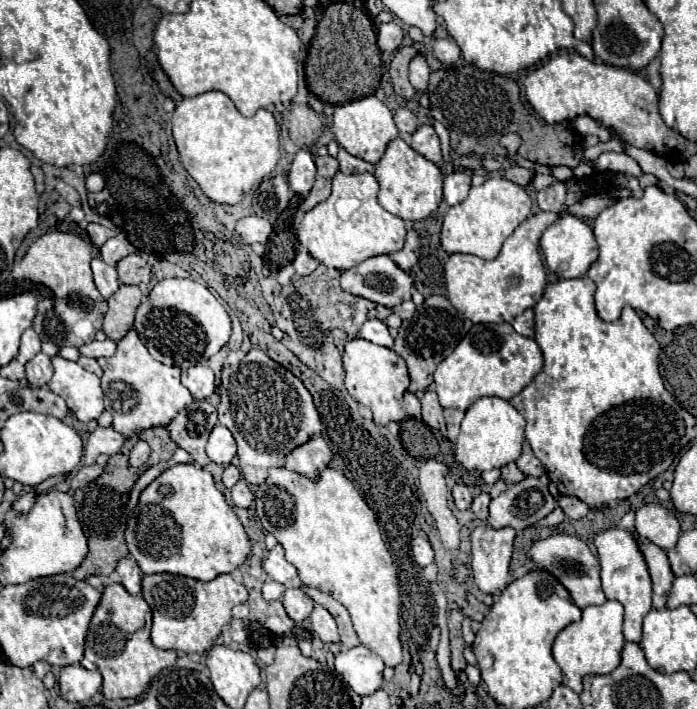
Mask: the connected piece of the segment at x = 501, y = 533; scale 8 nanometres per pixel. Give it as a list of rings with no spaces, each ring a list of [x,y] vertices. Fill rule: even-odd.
[[[476,527],[472,531],[472,573],[480,591],[494,595],[510,581],[508,567],[514,535],[516,531],[512,527]]]

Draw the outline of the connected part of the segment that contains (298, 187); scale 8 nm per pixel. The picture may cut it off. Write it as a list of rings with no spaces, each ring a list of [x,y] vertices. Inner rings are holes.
[[[300,149],[292,161],[292,169],[288,173],[288,183],[290,189],[306,197],[314,185],[316,177],[316,165],[312,159],[312,153],[308,149]]]

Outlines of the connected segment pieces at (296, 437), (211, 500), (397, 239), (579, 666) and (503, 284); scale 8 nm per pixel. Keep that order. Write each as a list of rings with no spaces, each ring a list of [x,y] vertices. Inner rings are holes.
[[[250,349],[238,365],[222,369],[218,393],[218,419],[232,431],[238,443],[240,469],[250,485],[264,483],[270,467],[282,467],[288,451],[306,443],[322,429],[320,415],[308,389],[288,369],[272,361],[262,349]]]
[[[194,463],[172,465],[142,491],[140,515],[134,535],[136,541],[132,541],[128,549],[144,573],[176,573],[198,581],[212,581],[222,573],[232,573],[238,569],[250,555],[250,539],[234,509],[218,491],[212,473]]]
[[[338,171],[332,181],[332,195],[310,209],[298,225],[298,241],[308,253],[334,269],[350,269],[376,255],[392,255],[404,247],[406,225],[378,203],[378,181],[372,173],[346,175]]]
[[[606,601],[600,607],[586,607],[582,609],[582,619],[578,623],[570,623],[564,627],[552,645],[552,655],[564,675],[564,685],[570,687],[574,693],[582,691],[582,677],[584,675],[608,675],[620,663],[620,651],[624,647],[622,635],[622,617],[624,607],[616,601]]]
[[[550,211],[530,215],[504,241],[500,255],[492,261],[484,261],[476,255],[450,255],[444,267],[446,293],[450,303],[472,323],[512,323],[516,315],[534,307],[546,287],[546,273],[538,251],[538,241],[544,227],[554,223],[558,217],[560,213]]]

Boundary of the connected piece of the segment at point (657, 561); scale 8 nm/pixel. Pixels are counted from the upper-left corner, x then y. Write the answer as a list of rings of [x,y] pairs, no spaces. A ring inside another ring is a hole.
[[[640,539],[640,549],[644,553],[644,559],[648,563],[648,571],[652,577],[652,585],[654,585],[654,595],[652,595],[652,607],[654,609],[664,609],[666,607],[666,599],[670,595],[672,583],[674,583],[674,573],[670,569],[666,551],[656,547],[654,543]]]

